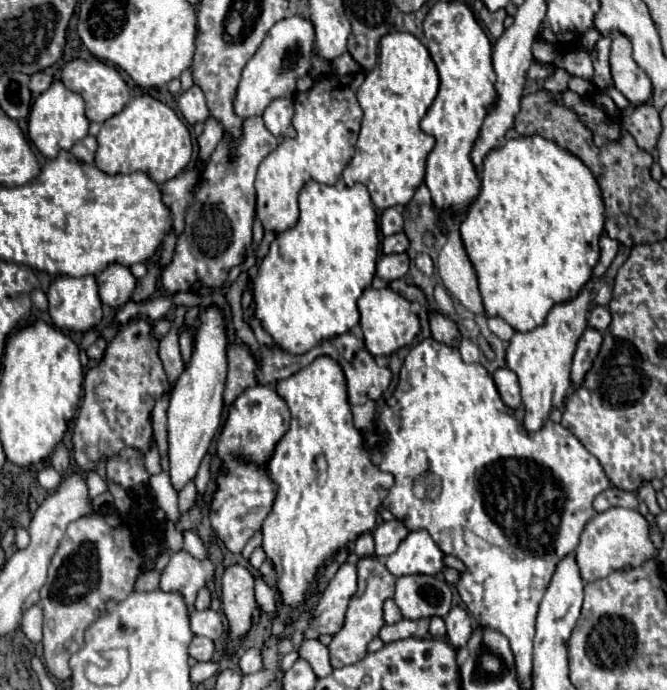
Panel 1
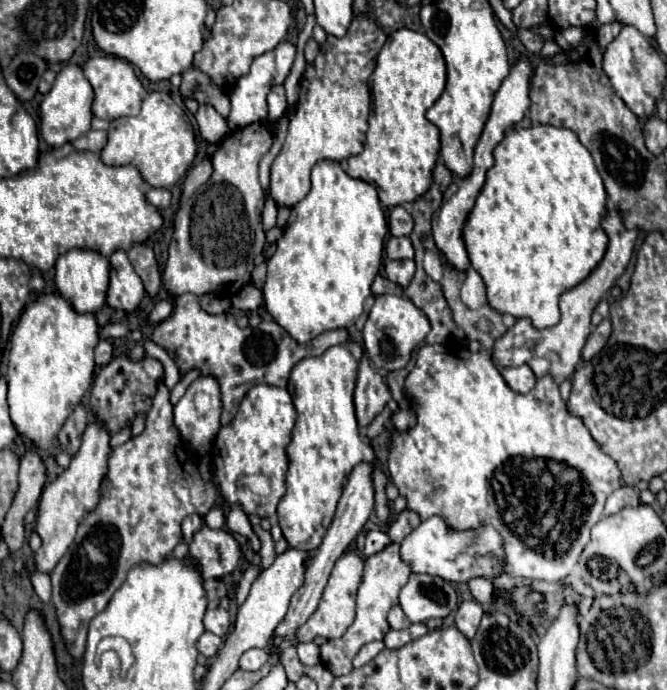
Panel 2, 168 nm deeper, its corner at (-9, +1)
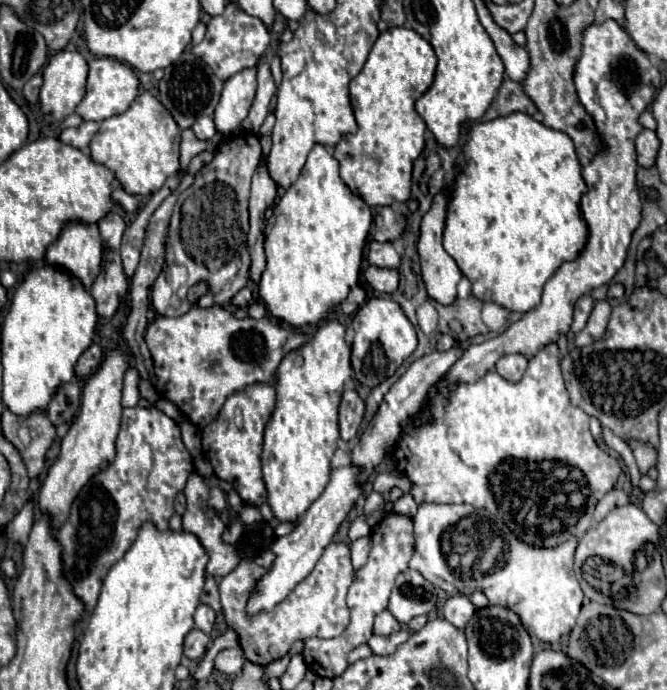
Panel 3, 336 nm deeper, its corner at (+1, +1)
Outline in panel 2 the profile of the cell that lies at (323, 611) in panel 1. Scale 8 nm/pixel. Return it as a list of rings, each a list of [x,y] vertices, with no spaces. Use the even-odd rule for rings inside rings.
[[[345,552],[335,562],[335,568],[331,572],[331,578],[329,578],[325,590],[323,590],[323,596],[321,596],[317,610],[303,624],[303,628],[299,628],[299,632],[297,632],[299,642],[309,642],[317,636],[331,640],[331,638],[339,638],[339,636],[345,634],[345,630],[355,620],[355,594],[357,594],[357,588],[361,584],[361,578],[363,578],[363,560],[355,552]]]

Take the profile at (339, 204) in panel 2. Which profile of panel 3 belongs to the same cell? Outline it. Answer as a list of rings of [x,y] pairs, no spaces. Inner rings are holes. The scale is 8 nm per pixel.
[[[315,144],[299,178],[279,198],[273,216],[265,224],[265,254],[267,268],[259,282],[259,296],[265,300],[271,314],[291,326],[305,326],[323,320],[359,282],[363,246],[369,236],[373,216],[369,206],[339,178],[339,162],[323,144]]]

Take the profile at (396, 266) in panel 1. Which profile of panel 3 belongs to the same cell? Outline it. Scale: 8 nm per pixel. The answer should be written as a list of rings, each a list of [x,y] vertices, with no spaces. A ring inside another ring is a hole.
[[[369,266],[365,270],[365,280],[371,290],[381,292],[381,294],[393,294],[399,284],[399,274],[397,270],[383,270],[383,268]]]

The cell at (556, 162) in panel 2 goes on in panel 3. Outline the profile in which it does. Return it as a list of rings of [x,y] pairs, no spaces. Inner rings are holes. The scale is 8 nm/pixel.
[[[511,112],[489,122],[473,124],[461,154],[465,170],[459,170],[447,188],[449,202],[443,246],[471,280],[473,294],[481,302],[495,302],[509,312],[529,312],[539,304],[545,282],[563,262],[573,260],[581,252],[589,234],[579,210],[579,200],[587,192],[587,184],[583,182],[573,142],[563,132],[547,128],[529,114]]]

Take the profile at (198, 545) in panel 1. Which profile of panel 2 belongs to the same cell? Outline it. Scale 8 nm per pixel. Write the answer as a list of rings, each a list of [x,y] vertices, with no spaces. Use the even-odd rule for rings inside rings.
[[[219,506],[211,508],[211,512],[205,516],[205,522],[207,522],[207,526],[209,526],[211,530],[223,528],[223,526],[225,526],[225,514],[223,514],[223,510],[221,510]]]

